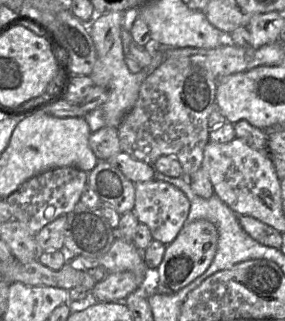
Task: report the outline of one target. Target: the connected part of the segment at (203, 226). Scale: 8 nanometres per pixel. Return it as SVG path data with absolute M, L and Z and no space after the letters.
M200 219L185 223L177 237L166 245L164 257L157 268L157 292L174 294L202 275L210 266L216 254L218 231L211 222Z

